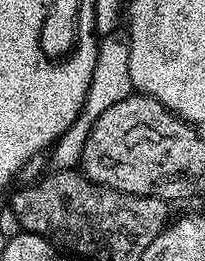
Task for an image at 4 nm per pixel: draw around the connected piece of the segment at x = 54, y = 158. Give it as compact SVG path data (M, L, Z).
M118 27L111 34L99 37L96 64L93 67L92 80L89 83L85 104L78 112L77 120L64 135L59 137L49 153L49 165L55 171L71 171L82 160L84 144L88 140L92 126L105 110L122 102L124 98L133 95L134 87L129 73L129 51L131 50L130 33L125 27Z

